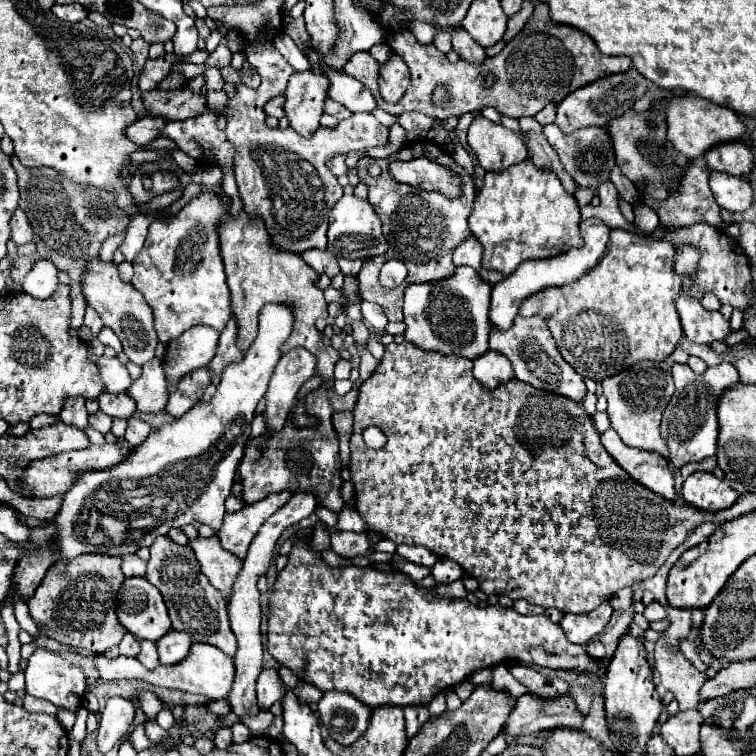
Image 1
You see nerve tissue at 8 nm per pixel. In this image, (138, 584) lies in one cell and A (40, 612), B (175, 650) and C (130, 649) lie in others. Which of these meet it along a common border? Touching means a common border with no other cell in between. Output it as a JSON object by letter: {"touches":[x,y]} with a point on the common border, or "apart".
{"A":{"touches":[115,608]},"B":{"touches":[163,636]},"C":{"touches":[134,636]}}

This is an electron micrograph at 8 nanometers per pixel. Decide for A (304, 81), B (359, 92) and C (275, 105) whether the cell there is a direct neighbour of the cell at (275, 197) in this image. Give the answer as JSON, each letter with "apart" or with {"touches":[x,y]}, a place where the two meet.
{"A":{"touches":[303,136]},"B":{"touches":[362,112]},"C":{"touches":[269,99]}}

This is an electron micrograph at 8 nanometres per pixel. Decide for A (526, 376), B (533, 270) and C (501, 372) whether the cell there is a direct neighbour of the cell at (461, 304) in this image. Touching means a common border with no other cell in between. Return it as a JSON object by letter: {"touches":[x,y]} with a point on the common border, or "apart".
{"A":{"touches":[488,339]},"B":{"touches":[489,307]},"C":{"touches":[481,354]}}

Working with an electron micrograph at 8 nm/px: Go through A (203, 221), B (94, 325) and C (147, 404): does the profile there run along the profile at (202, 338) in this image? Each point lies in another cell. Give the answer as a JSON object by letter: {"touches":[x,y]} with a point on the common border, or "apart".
{"A":{"touches":[192,327]},"B":"apart","C":{"touches":[164,372]}}

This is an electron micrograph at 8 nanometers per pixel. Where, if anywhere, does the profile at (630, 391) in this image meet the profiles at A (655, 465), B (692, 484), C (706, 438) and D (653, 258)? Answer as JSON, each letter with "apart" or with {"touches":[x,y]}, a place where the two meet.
{"A":{"touches":[638,447]},"B":"apart","C":{"touches":[663,412]},"D":{"touches":[631,366]}}

